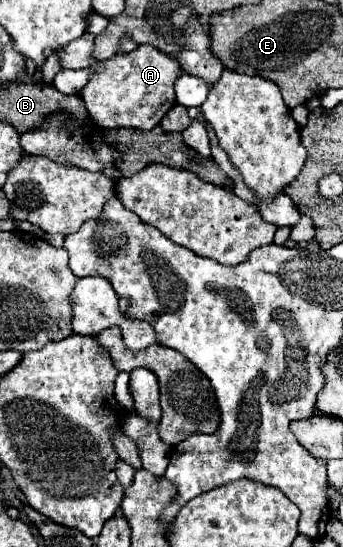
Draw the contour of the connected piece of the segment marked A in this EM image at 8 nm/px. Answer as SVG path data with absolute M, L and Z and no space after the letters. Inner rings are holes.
M84 33L80 39L68 43L68 47L58 51L64 69L96 69L96 75L92 75L92 79L80 93L90 117L106 129L130 127L150 131L152 127L156 127L162 117L176 105L174 83L182 75L178 59L162 53L154 45L140 45L136 51L132 51L132 55L116 55L106 61L94 61L92 47L92 35Z

